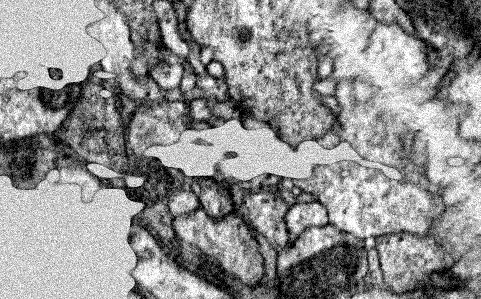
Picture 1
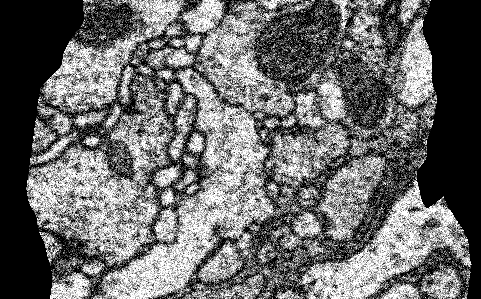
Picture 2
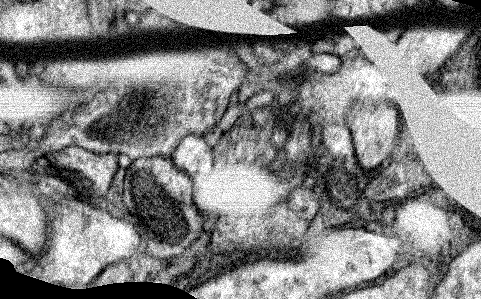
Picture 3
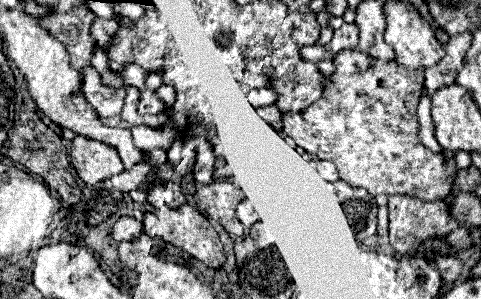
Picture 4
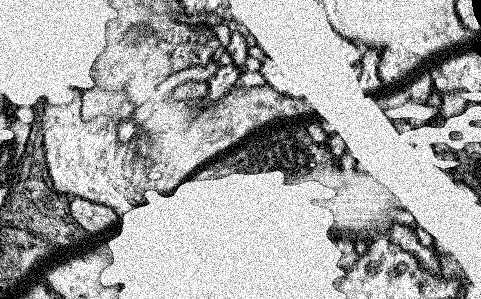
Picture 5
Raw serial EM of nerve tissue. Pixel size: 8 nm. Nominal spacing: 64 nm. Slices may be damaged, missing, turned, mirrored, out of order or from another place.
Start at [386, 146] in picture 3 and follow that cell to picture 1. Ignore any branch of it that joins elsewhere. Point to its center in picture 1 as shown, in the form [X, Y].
[152, 131]

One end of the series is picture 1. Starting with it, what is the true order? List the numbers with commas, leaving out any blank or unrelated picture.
1, 4, 3, 5, 2

